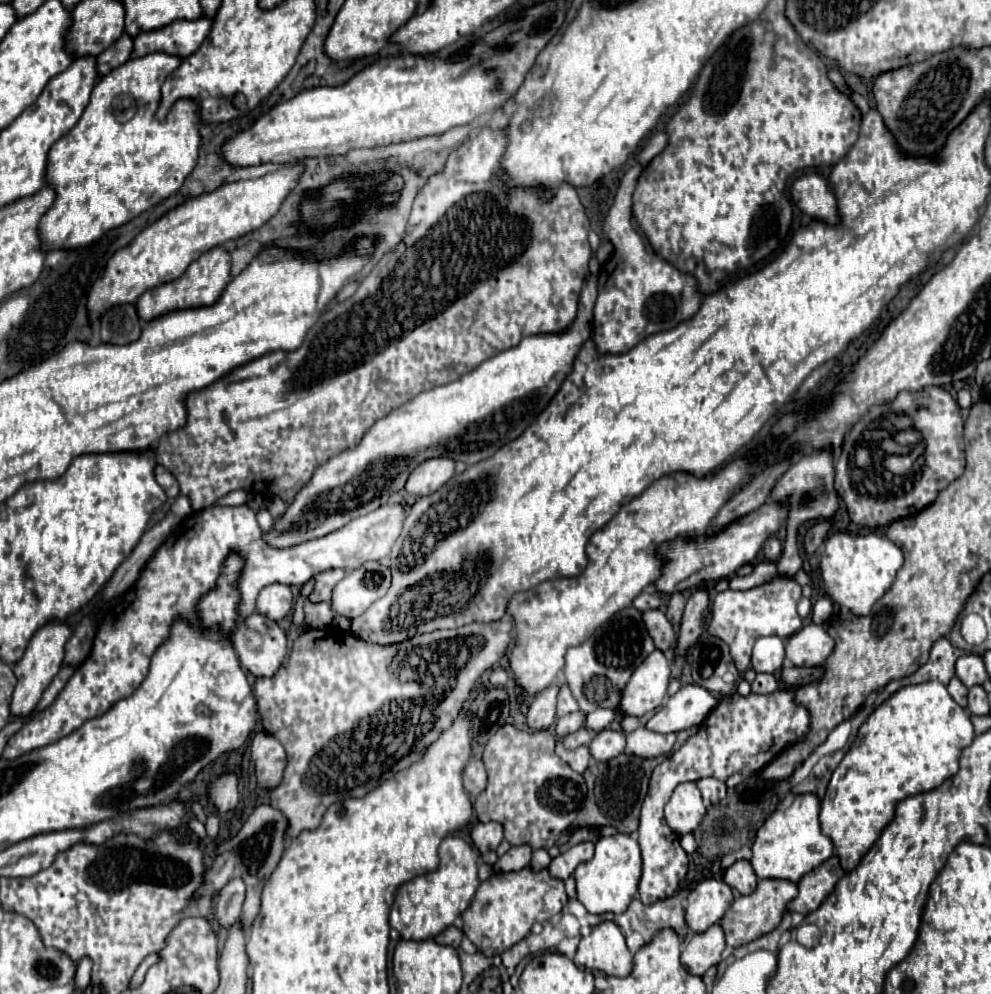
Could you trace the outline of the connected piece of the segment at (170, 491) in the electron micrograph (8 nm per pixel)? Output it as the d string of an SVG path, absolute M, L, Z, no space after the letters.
M157 465L155 475L157 475L157 483L165 489L165 493L167 493L169 497L177 497L177 495L179 495L179 485L177 485L177 479L175 479L175 477L173 477L167 469L163 469L161 465Z

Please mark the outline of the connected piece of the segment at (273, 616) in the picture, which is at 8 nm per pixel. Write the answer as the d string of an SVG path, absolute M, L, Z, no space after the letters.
M273 583L261 589L257 597L257 613L269 617L271 621L281 621L291 611L293 595L287 585Z

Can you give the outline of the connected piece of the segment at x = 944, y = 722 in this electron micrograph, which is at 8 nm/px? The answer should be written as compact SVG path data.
M939 681L907 685L893 693L869 715L869 719L859 729L857 741L833 771L827 793L821 801L821 829L827 837L831 837L845 871L853 871L859 865L861 857L871 849L881 831L893 819L895 805L899 801L931 791L959 771L959 755L971 745L973 737L975 733L969 715L953 701L953 697L947 693L947 687Z

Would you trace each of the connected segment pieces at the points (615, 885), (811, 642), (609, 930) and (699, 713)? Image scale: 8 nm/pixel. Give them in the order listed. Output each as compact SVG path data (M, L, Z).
M625 833L601 837L595 843L595 857L575 869L577 897L589 913L623 913L637 893L641 877L641 851L639 843Z
M817 623L803 625L797 633L787 639L787 659L797 667L825 665L835 643L825 627Z
M601 921L591 929L587 937L581 937L573 961L579 967L599 971L603 975L627 977L633 965L631 953L637 953L637 949L641 949L643 945L645 941L639 933L631 933L625 945L621 929L613 921Z
M685 683L681 689L667 699L667 703L647 721L647 729L657 733L677 733L693 725L701 725L717 699L701 685Z

